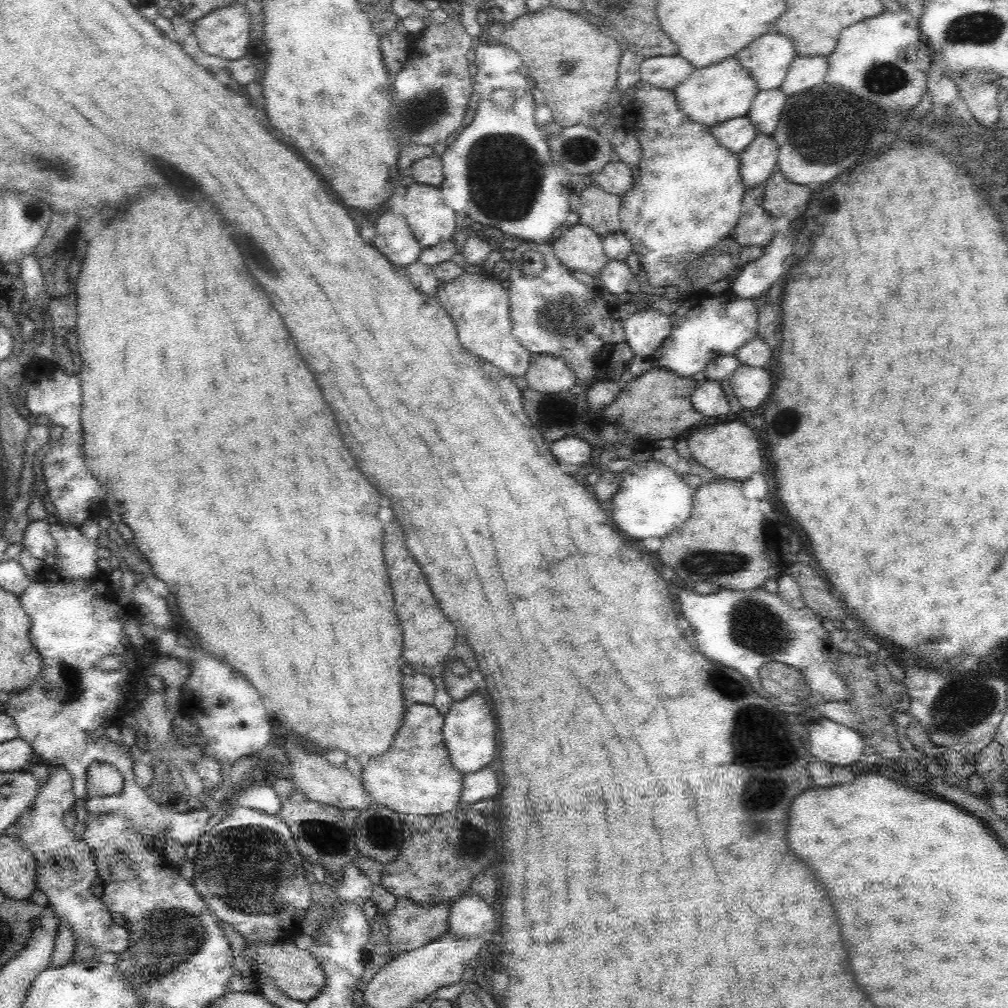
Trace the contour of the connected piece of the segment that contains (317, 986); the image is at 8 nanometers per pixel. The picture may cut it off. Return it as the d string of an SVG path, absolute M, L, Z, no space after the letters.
M293 940L246 942L242 954L252 954L254 961L256 961L256 968L251 976L255 983L254 992L261 992L259 978L262 975L274 979L278 988L282 989L286 996L302 1002L316 998L318 992L322 990L322 986L326 984L324 969L318 965L316 958L312 957L311 949L300 950L295 946Z

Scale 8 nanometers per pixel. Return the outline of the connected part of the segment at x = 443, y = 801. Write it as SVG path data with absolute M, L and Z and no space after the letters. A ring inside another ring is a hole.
M412 704L406 707L405 715L403 716L403 721L393 738L391 747L384 753L374 756L374 758L369 759L368 766L363 768L361 779L367 794L370 794L372 801L376 803L384 804L386 808L395 811L399 816L427 816L427 815L436 815L444 814L444 812L452 812L455 810L456 806L461 802L460 795L463 787L463 778L462 774L453 764L449 757L448 749L446 748L444 737L443 737L443 724L444 724L444 715L440 714L440 711L432 704Z

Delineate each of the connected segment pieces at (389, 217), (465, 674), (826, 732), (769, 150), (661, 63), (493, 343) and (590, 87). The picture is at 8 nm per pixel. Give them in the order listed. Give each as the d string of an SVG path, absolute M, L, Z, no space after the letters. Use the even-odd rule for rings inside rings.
M387 209L376 220L375 229L376 234L371 242L392 264L405 267L419 260L422 246L420 246L420 243L412 234L408 223L401 214L394 214L391 210Z
M452 650L442 668L442 676L445 682L445 689L455 700L460 701L468 698L470 694L476 693L476 686L470 680L470 670L458 660L458 654Z
M818 718L806 728L810 738L810 754L820 762L848 766L860 760L866 744L866 737L860 732L828 718Z
M758 133L754 140L739 154L740 174L747 188L765 183L779 155L778 143L772 135Z
M654 55L641 59L641 80L656 88L674 90L695 69L680 55Z
M482 268L466 269L458 278L450 282L440 282L436 290L436 296L441 307L451 316L456 330L458 330L458 338L462 342L462 346L476 354L479 358L491 362L501 369L508 376L525 376L527 368L531 361L531 353L524 349L516 338L512 335L512 320L510 318L509 292L500 285L501 281L489 276Z
M550 5L538 12L528 11L512 22L489 23L485 32L488 39L518 52L533 86L544 92L544 103L552 111L552 122L564 129L583 125L597 130L610 118L608 100L616 87L623 53L618 41L608 31L600 30L574 11Z

